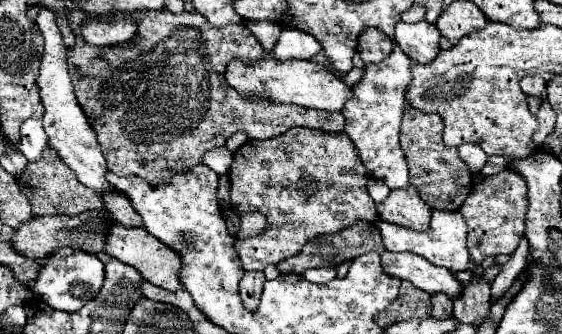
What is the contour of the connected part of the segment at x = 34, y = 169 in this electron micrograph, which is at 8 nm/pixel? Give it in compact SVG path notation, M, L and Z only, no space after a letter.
M49 147L43 151L39 161L27 163L27 171L23 171L23 175L19 175L17 183L19 183L19 189L27 195L29 203L31 203L31 209L33 209L33 215L47 215L47 213L81 215L89 209L95 209L95 211L103 209L101 195L83 187L77 181L75 173L65 163L61 163L57 153Z

